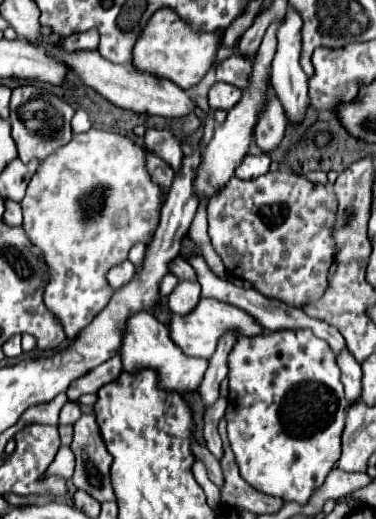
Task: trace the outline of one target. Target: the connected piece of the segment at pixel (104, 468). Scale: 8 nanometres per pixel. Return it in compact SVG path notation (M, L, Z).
M84 414L74 424L74 440L70 448L76 456L76 470L72 476L74 486L86 490L98 502L114 500L110 484L112 456L100 438L100 430L92 414Z

